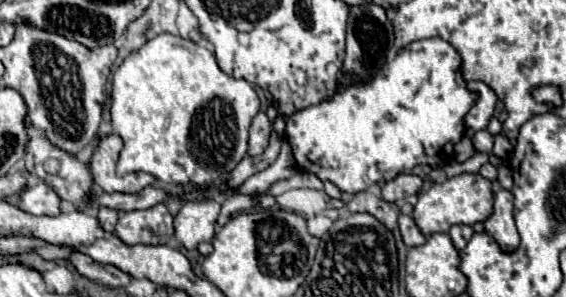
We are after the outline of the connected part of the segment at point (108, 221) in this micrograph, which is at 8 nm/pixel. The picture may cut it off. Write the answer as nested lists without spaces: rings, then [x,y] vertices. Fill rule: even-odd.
[[[99,210],[97,212],[97,220],[99,220],[99,226],[105,232],[113,232],[115,230],[115,222],[117,222],[117,212],[115,210]]]

